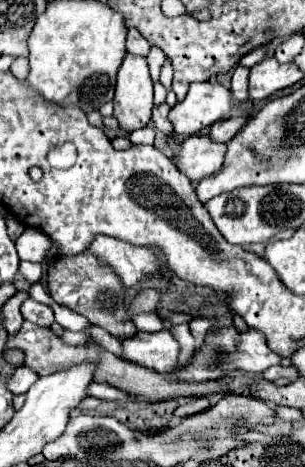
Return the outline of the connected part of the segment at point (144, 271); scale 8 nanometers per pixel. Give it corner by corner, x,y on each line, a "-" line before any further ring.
95,236
93,242
87,246
89,254
93,254
101,264
113,268
113,272
119,276
123,286
133,286
143,276
161,272
161,264
157,262
153,250
147,246
135,246
119,238
111,236

